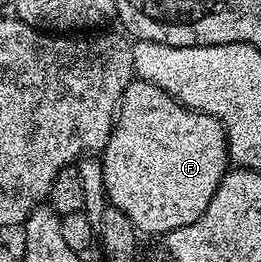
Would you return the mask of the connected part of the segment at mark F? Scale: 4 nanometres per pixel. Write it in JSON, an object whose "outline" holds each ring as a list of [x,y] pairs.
{"outline":[[[141,80],[127,84],[122,101],[118,104],[110,139],[101,150],[100,157],[109,205],[124,212],[134,229],[143,235],[165,236],[170,230],[200,220],[204,208],[208,208],[208,200],[212,200],[228,169],[228,147],[222,125],[210,114],[181,106],[172,96],[168,96],[168,92],[164,92],[164,88],[156,88],[156,84]]]}

